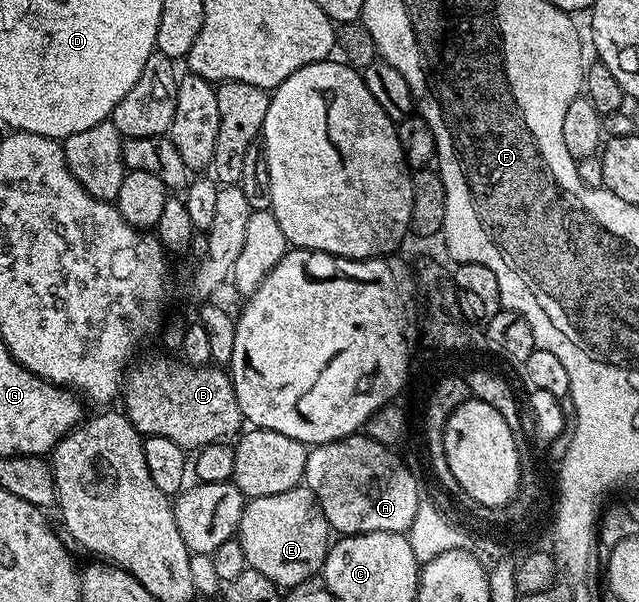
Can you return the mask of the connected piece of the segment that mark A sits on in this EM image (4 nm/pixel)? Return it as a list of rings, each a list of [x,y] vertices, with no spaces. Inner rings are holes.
[[[365,436],[341,438],[307,449],[304,485],[316,496],[331,531],[342,536],[364,532],[407,533],[420,501],[418,482],[413,472],[394,453],[391,447],[381,446]]]

